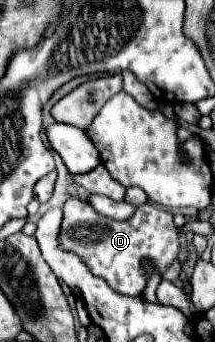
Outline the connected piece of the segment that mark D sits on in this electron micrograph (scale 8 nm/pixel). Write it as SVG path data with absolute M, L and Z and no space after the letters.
M71 197L63 205L59 247L75 253L77 257L81 255L81 261L89 267L89 271L101 277L113 291L121 295L141 295L149 279L143 261L149 261L155 271L165 273L177 259L181 243L173 215L157 205L145 203L137 207L131 219L115 221L97 213L89 203Z

